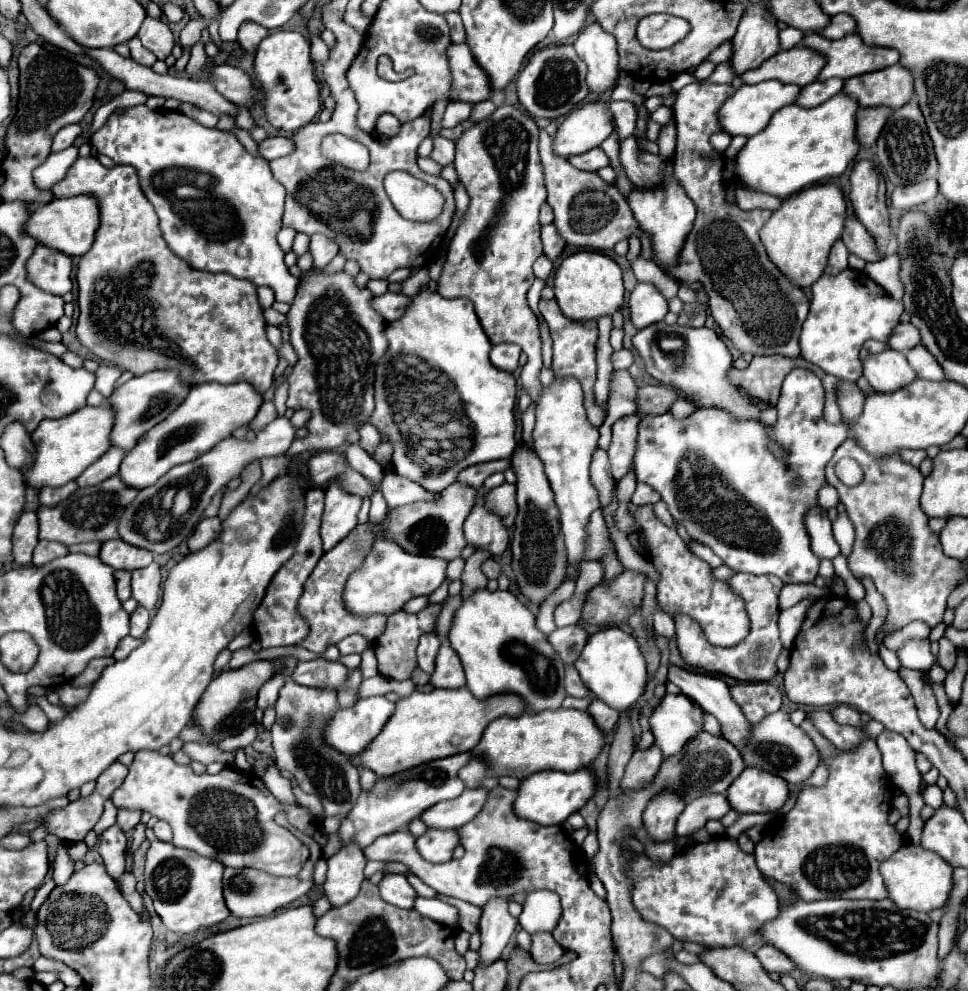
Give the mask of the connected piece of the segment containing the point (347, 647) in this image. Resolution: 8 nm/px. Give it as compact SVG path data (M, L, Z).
M352 634L352 636L344 638L344 640L340 640L338 650L340 650L342 656L344 656L344 654L362 654L368 646L370 646L370 642L368 642L364 636Z

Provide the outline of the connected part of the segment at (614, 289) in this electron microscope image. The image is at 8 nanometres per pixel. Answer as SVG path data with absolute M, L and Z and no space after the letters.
M582 250L564 258L554 274L554 292L562 314L574 322L588 322L602 316L612 316L624 304L622 270L606 254Z

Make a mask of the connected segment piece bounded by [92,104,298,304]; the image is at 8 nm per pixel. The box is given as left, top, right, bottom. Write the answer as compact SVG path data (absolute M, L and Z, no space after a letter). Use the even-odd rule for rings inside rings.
M142 104L128 108L124 114L112 114L108 122L92 134L92 146L116 164L130 164L138 170L140 186L160 218L162 236L176 256L196 270L228 272L256 286L268 286L274 290L276 301L290 304L294 300L298 278L288 272L284 250L276 242L276 234L282 228L286 190L272 176L268 162L250 156L234 134L206 128L176 110L150 110Z

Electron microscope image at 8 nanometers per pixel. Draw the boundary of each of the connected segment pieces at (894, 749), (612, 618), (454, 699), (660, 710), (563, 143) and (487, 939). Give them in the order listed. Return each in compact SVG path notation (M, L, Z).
M884 730L876 738L876 744L878 744L878 750L882 752L884 770L888 772L892 784L898 786L910 798L910 826L906 836L910 838L910 842L918 844L922 826L924 826L918 814L920 814L920 808L924 806L924 800L918 794L922 776L916 768L916 752L910 748L904 736L898 736L896 732L888 732L888 730Z
M624 570L610 584L594 586L584 598L580 620L592 626L602 626L606 622L628 622L632 612L640 608L644 578L646 576L640 572Z
M436 688L434 692L414 692L396 702L394 714L388 718L388 724L380 730L376 740L364 748L364 752L350 756L352 764L358 770L372 770L376 778L390 778L394 774L406 772L420 764L448 758L460 752L472 750L480 738L484 728L502 716L522 716L526 712L524 704L516 700L516 696L492 696L488 700L476 700L468 688L444 690Z
M666 694L650 716L650 728L656 738L656 746L664 756L680 752L684 740L702 730L702 722L704 710L682 694Z
M596 100L588 102L576 110L572 110L564 122L558 126L558 132L554 136L554 152L568 158L572 154L584 154L596 146L600 146L610 134L614 132L614 114L610 112L610 104Z
M492 900L492 904L486 904L482 910L484 910L482 918L480 918L482 946L478 950L480 966L500 960L502 950L508 944L510 936L514 934L516 924L518 924L518 920L514 916L510 916L510 912L508 912L508 900Z

